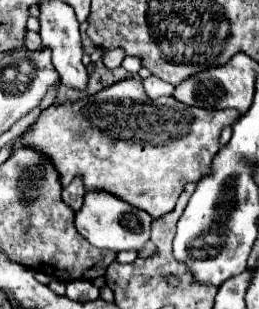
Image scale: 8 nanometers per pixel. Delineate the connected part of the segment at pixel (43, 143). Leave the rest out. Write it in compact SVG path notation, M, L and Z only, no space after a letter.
M120 80L106 90L94 94L94 98L90 100L78 100L76 104L54 104L46 108L34 122L32 130L26 132L16 142L16 146L26 144L50 156L56 170L60 172L62 186L72 182L72 178L82 176L86 190L112 190L112 194L124 198L124 202L146 210L152 218L160 218L174 210L176 200L188 182L198 182L204 174L208 174L208 170L212 168L212 160L220 150L218 140L222 128L232 126L238 118L238 110L204 110L184 106L172 96L162 96L152 102L146 96L140 80Z

